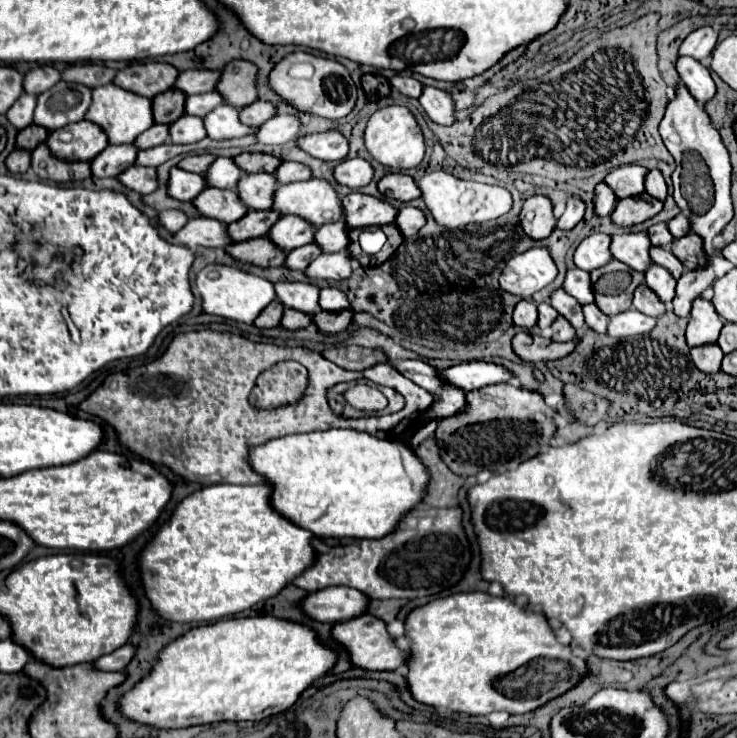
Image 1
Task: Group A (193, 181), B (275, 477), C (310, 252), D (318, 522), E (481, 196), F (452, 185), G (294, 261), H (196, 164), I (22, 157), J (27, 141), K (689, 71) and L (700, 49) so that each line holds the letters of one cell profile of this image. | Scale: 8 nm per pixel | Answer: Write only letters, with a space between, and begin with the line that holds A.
A
B D
C G
E F
H
I
J
K
L

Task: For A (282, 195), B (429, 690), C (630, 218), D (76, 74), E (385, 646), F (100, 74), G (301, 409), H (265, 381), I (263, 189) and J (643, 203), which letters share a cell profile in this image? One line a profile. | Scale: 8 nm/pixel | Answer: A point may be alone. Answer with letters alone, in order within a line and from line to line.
A
B
C J
D F
E
G
H
I

